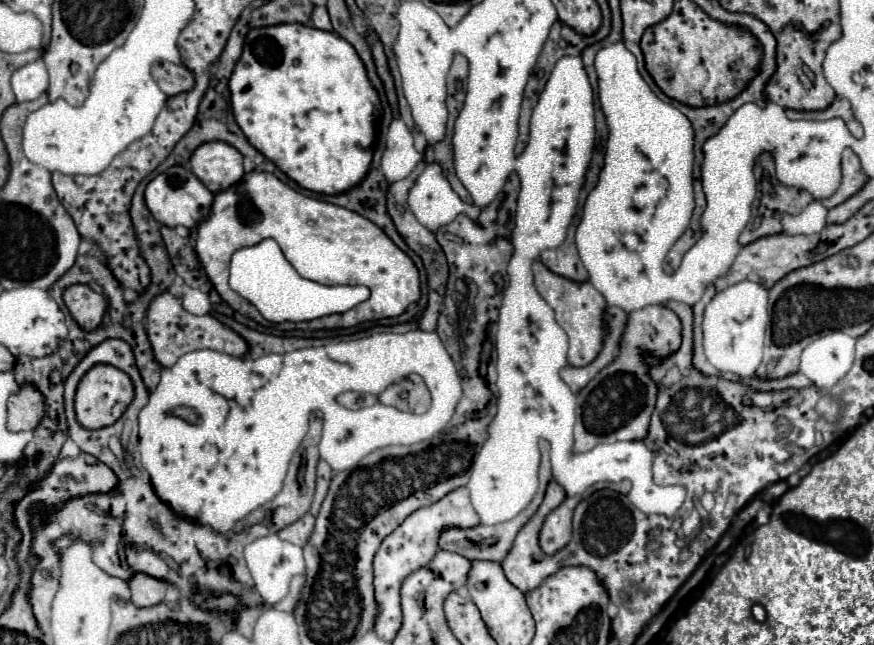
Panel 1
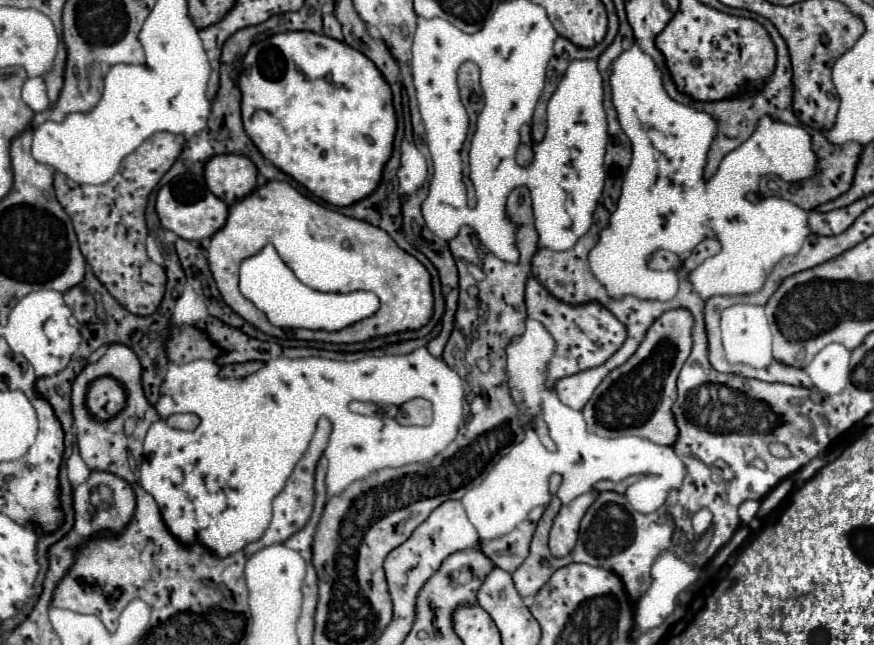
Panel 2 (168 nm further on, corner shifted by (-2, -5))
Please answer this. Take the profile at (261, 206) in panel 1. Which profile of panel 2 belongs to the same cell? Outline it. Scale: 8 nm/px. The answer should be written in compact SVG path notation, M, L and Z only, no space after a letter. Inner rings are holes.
M268 181L264 187L258 187L254 193L250 193L250 197L244 197L230 207L226 225L210 239L208 249L210 271L216 279L222 299L244 321L268 335L284 337L284 331L270 325L268 317L238 289L240 261L256 255L268 243L276 247L282 261L310 289L332 293L364 289L378 295L382 305L374 317L350 325L338 333L322 333L322 341L326 343L360 343L380 335L416 331L432 319L434 293L428 269L416 257L400 249L384 229L326 209L324 205L296 191L286 181ZM344 239L350 241L350 249L342 247Z

